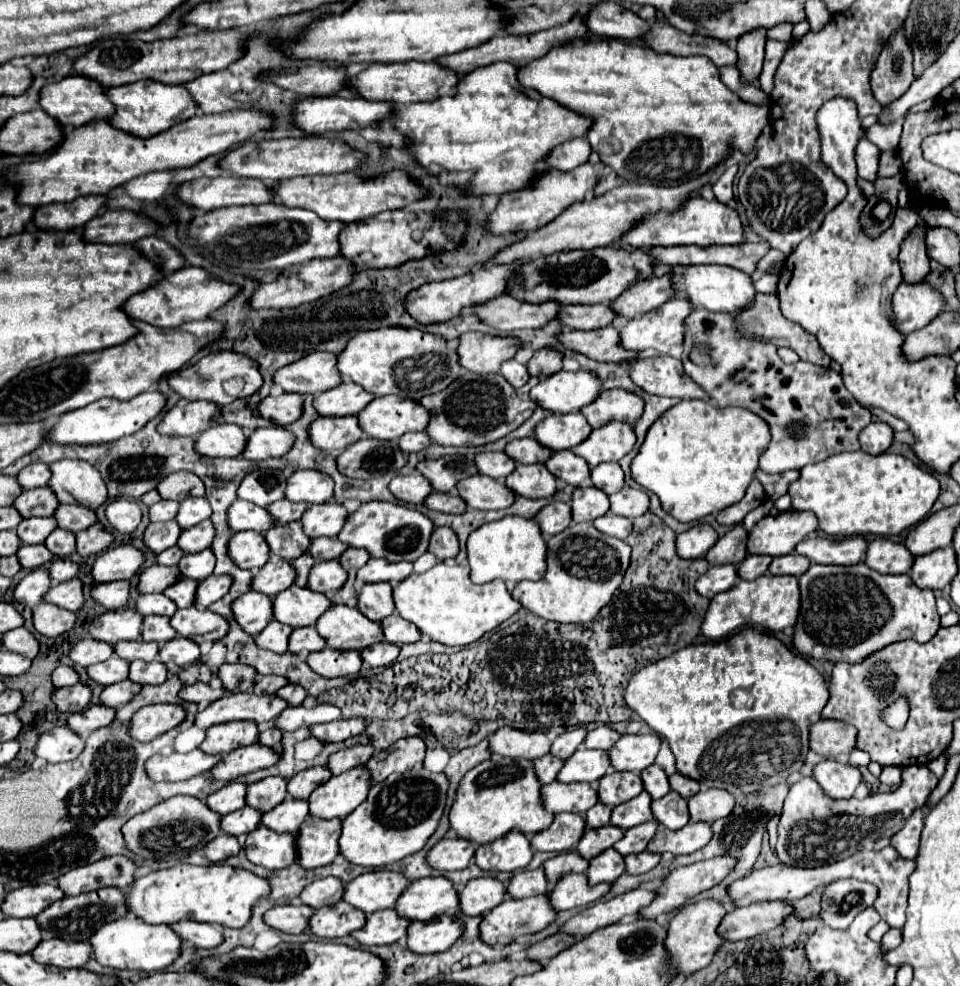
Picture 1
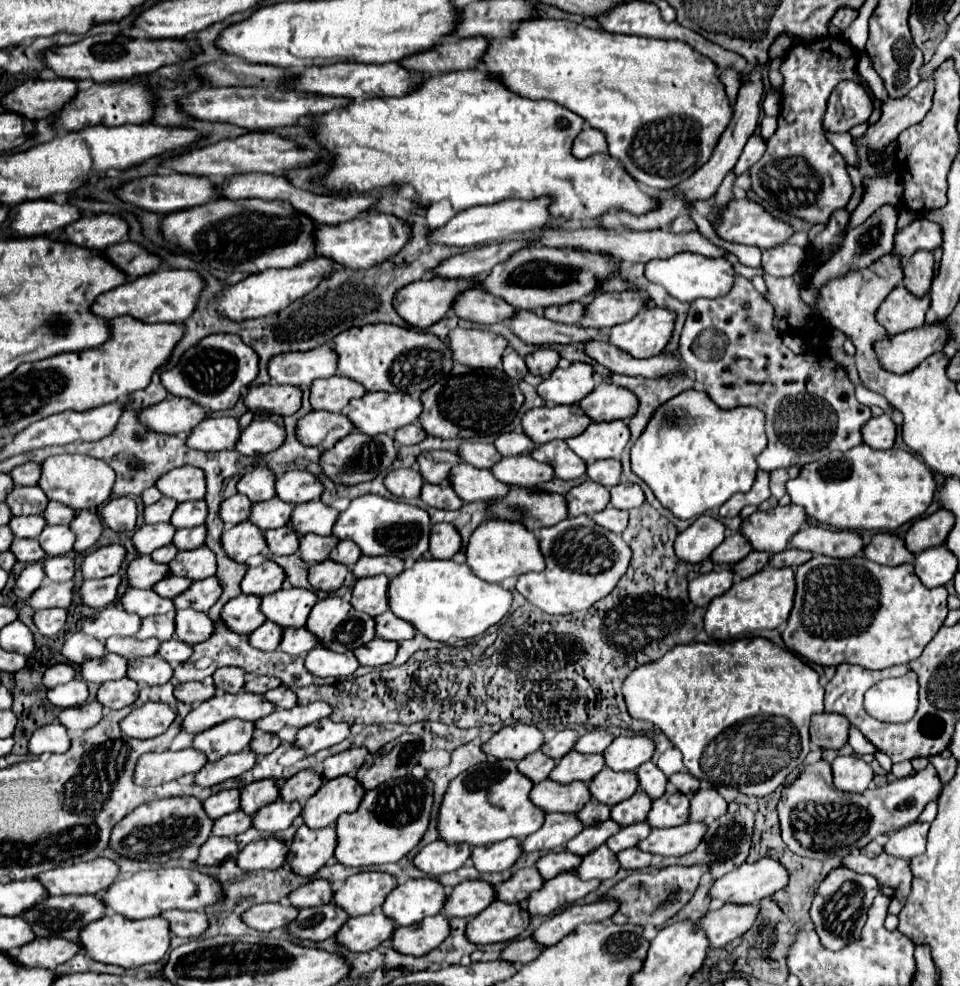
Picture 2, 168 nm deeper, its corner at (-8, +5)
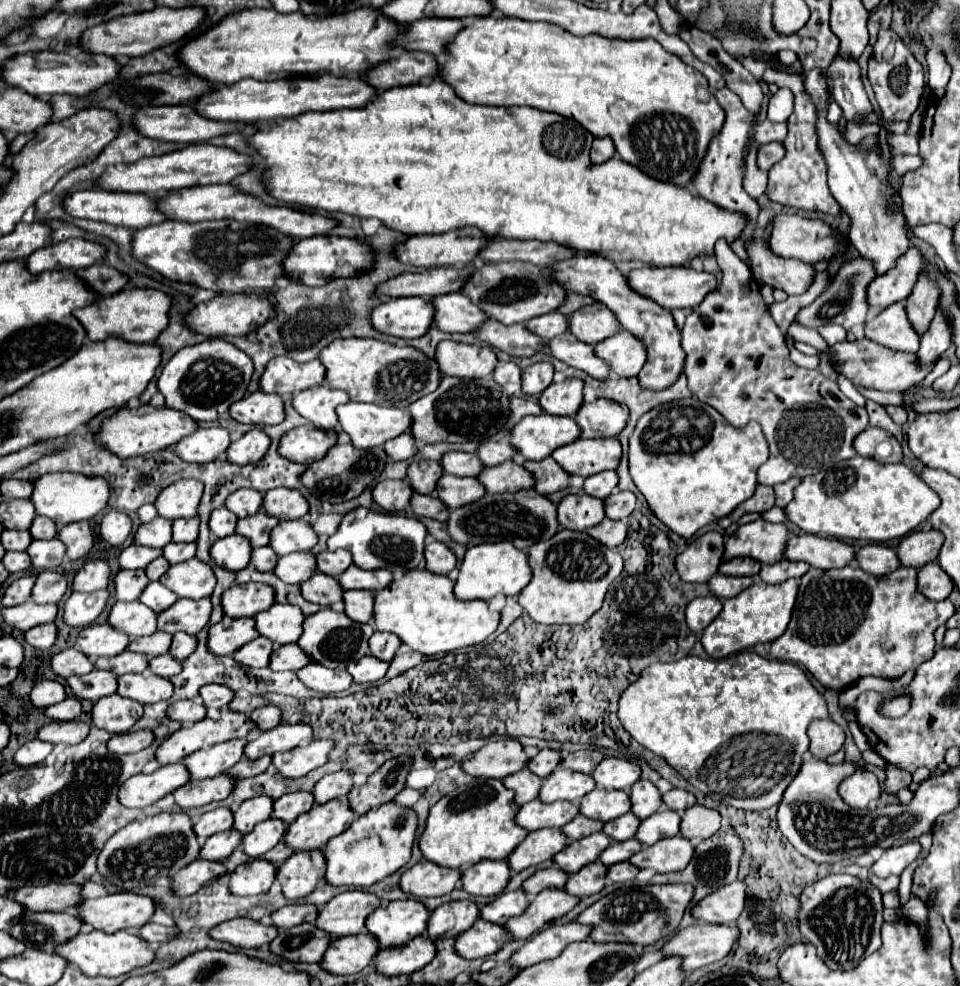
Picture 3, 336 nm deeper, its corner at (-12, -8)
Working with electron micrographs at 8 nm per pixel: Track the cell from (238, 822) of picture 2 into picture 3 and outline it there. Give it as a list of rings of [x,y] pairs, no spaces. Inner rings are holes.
[[[229,829],[223,833],[215,833],[209,837],[201,849],[201,859],[207,861],[225,861],[241,843],[243,843],[243,833],[237,829]]]

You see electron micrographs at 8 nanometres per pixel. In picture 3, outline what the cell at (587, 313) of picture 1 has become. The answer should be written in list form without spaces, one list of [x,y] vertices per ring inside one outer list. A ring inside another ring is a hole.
[[[557,311],[557,313],[547,313],[545,317],[535,317],[533,321],[527,321],[525,327],[549,341],[557,335],[563,335],[569,329],[569,319]]]

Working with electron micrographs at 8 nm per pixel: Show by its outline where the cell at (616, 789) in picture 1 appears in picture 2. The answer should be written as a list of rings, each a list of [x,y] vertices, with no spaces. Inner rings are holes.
[[[603,768],[589,782],[591,796],[607,806],[615,806],[617,802],[631,798],[637,788],[639,784],[635,772],[615,772],[611,768]]]

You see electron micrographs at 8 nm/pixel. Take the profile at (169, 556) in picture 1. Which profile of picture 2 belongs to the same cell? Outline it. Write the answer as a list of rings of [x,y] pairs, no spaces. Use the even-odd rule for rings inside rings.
[[[169,544],[169,546],[157,548],[157,550],[151,554],[151,558],[153,558],[155,562],[159,562],[159,564],[169,564],[175,554],[177,554],[177,548],[175,548],[173,544]]]

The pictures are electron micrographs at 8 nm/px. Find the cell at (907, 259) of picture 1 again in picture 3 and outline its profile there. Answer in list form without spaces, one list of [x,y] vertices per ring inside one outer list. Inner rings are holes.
[[[921,275],[917,279],[913,293],[905,301],[909,321],[913,323],[917,333],[927,331],[927,327],[935,315],[935,309],[939,305],[939,293],[941,293],[941,289],[937,289],[937,283],[933,279],[929,279],[927,275]]]

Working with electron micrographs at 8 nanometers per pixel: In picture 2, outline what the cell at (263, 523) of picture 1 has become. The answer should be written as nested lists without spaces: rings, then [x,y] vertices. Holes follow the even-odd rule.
[[[235,494],[235,496],[231,496],[231,498],[227,498],[227,500],[221,502],[221,506],[219,506],[219,518],[227,526],[235,526],[237,522],[247,520],[249,510],[251,510],[249,498],[241,496],[241,494]]]

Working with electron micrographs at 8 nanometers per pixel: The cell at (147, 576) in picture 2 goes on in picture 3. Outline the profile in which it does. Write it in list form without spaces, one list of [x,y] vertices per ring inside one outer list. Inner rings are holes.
[[[143,569],[119,571],[119,575],[115,577],[117,601],[137,601],[149,583],[151,581]]]

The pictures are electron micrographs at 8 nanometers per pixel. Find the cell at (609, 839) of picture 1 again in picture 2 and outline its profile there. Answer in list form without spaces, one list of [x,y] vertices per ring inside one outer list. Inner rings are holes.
[[[605,820],[601,824],[593,824],[593,826],[587,826],[583,828],[575,838],[571,838],[567,842],[567,850],[577,854],[577,856],[587,856],[591,850],[595,850],[597,846],[605,844],[609,836],[617,834],[619,832],[619,824],[613,822],[613,820]]]

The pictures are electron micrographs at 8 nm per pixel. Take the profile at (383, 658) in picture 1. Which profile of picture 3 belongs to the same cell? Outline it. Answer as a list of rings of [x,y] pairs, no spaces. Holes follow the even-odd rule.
[[[367,655],[361,661],[355,661],[353,665],[347,667],[347,671],[351,673],[351,677],[353,677],[355,683],[379,681],[381,677],[385,677],[387,669],[389,669],[389,663],[373,657],[373,655]]]

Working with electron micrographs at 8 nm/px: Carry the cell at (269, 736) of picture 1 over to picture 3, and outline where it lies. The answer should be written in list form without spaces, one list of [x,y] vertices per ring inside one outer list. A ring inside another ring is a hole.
[[[265,755],[255,761],[249,761],[247,757],[243,757],[237,765],[233,765],[233,769],[229,769],[229,775],[237,777],[237,779],[247,779],[247,777],[255,777],[255,775],[263,773],[269,765],[271,765],[271,755]]]

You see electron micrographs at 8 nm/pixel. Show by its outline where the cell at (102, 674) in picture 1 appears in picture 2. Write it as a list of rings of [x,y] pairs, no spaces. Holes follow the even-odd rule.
[[[105,652],[105,656],[101,656],[97,660],[87,660],[87,662],[81,664],[81,678],[85,682],[103,684],[107,680],[123,678],[125,670],[127,670],[125,658],[121,658],[117,654],[111,654],[111,652]]]

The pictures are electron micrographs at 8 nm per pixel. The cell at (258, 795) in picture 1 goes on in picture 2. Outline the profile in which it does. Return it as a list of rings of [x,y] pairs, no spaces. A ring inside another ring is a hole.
[[[273,778],[251,782],[241,792],[241,810],[249,816],[253,816],[259,808],[275,802],[279,798],[279,788]]]

